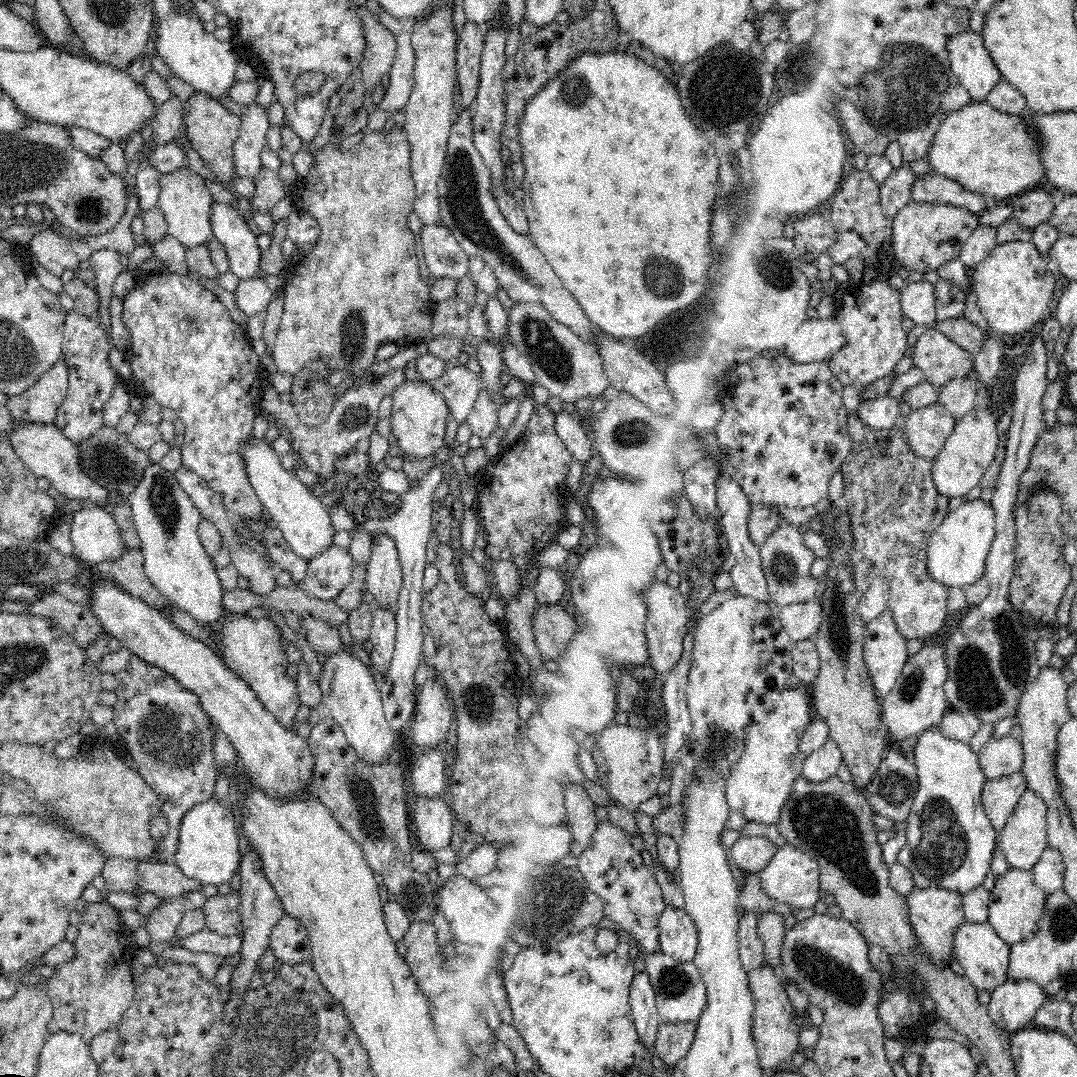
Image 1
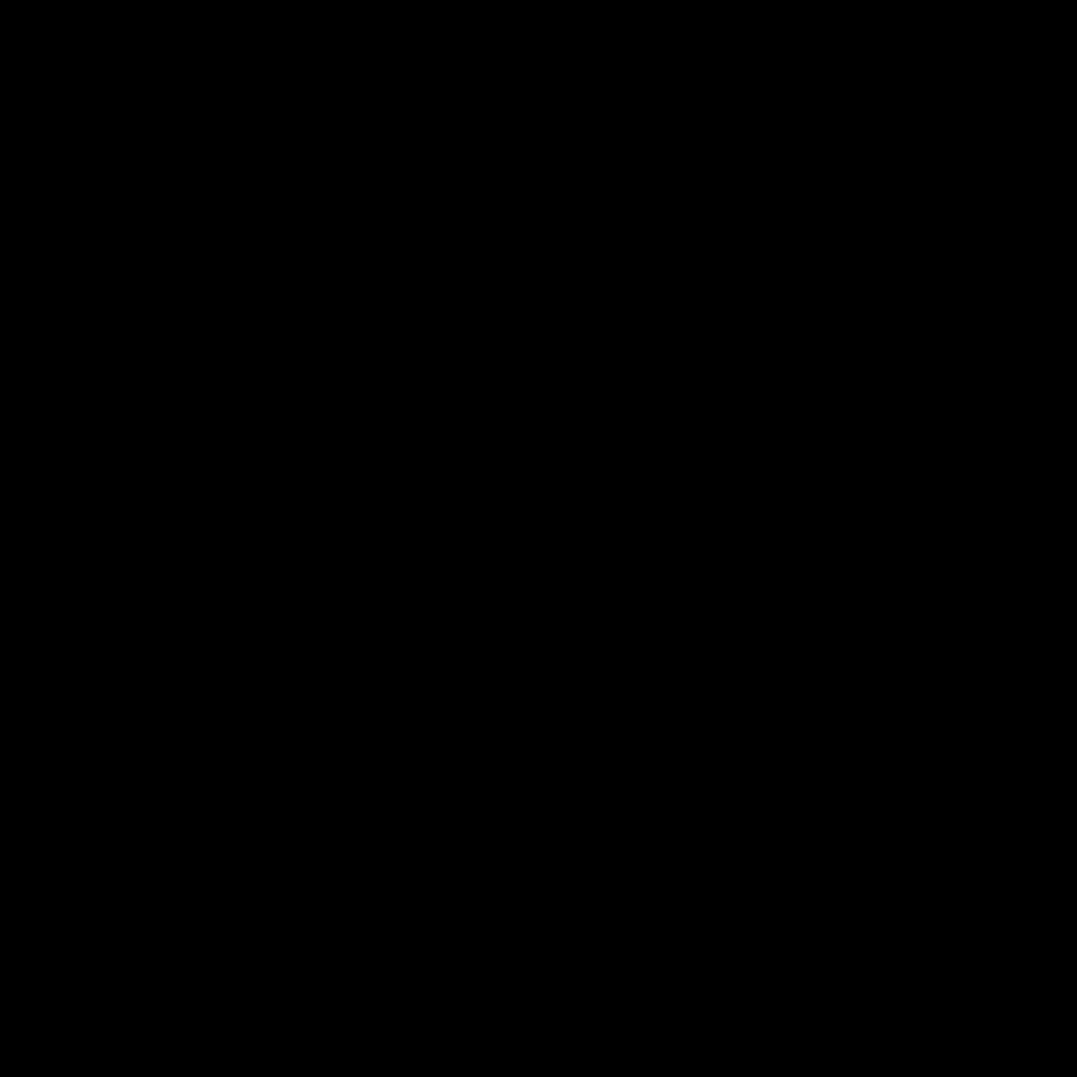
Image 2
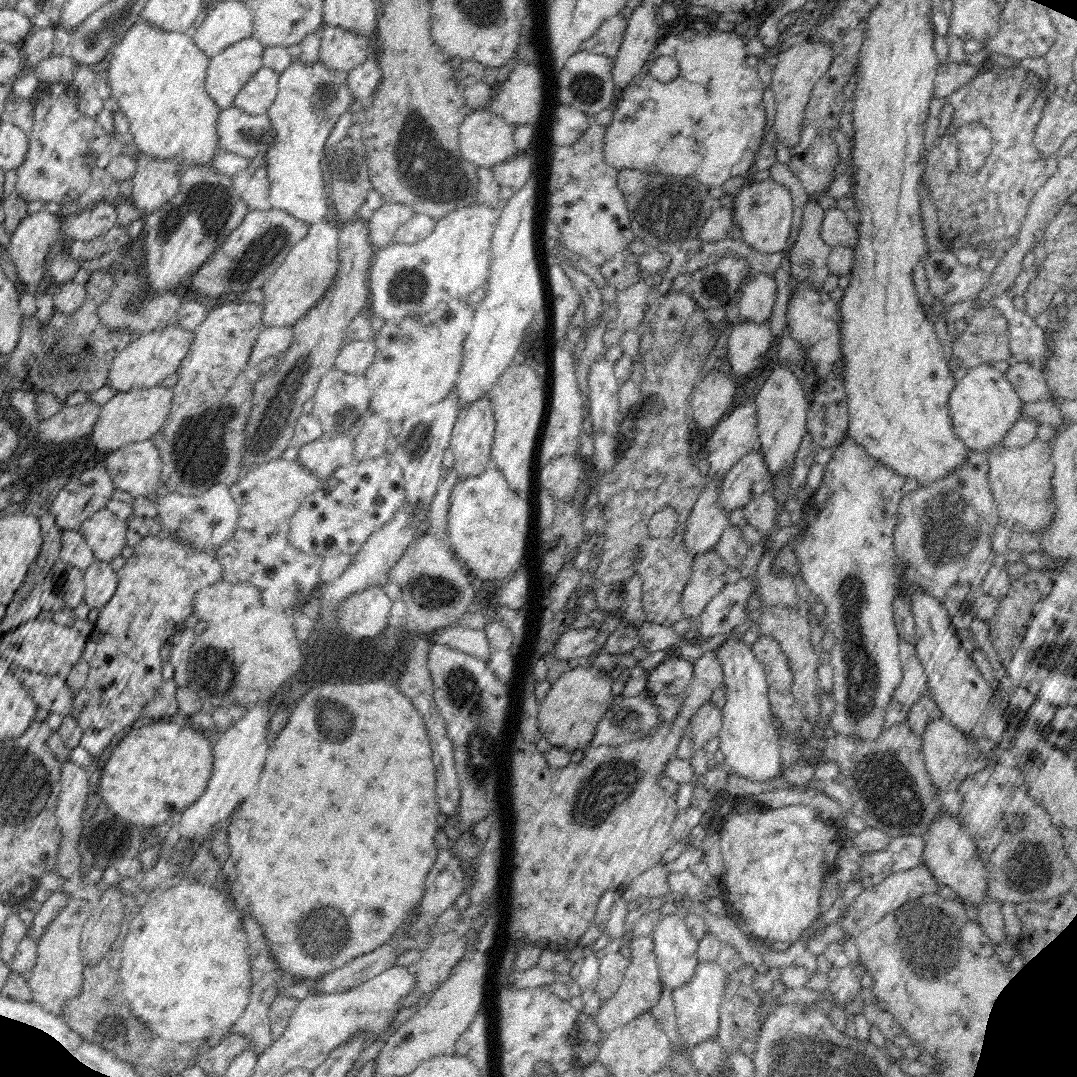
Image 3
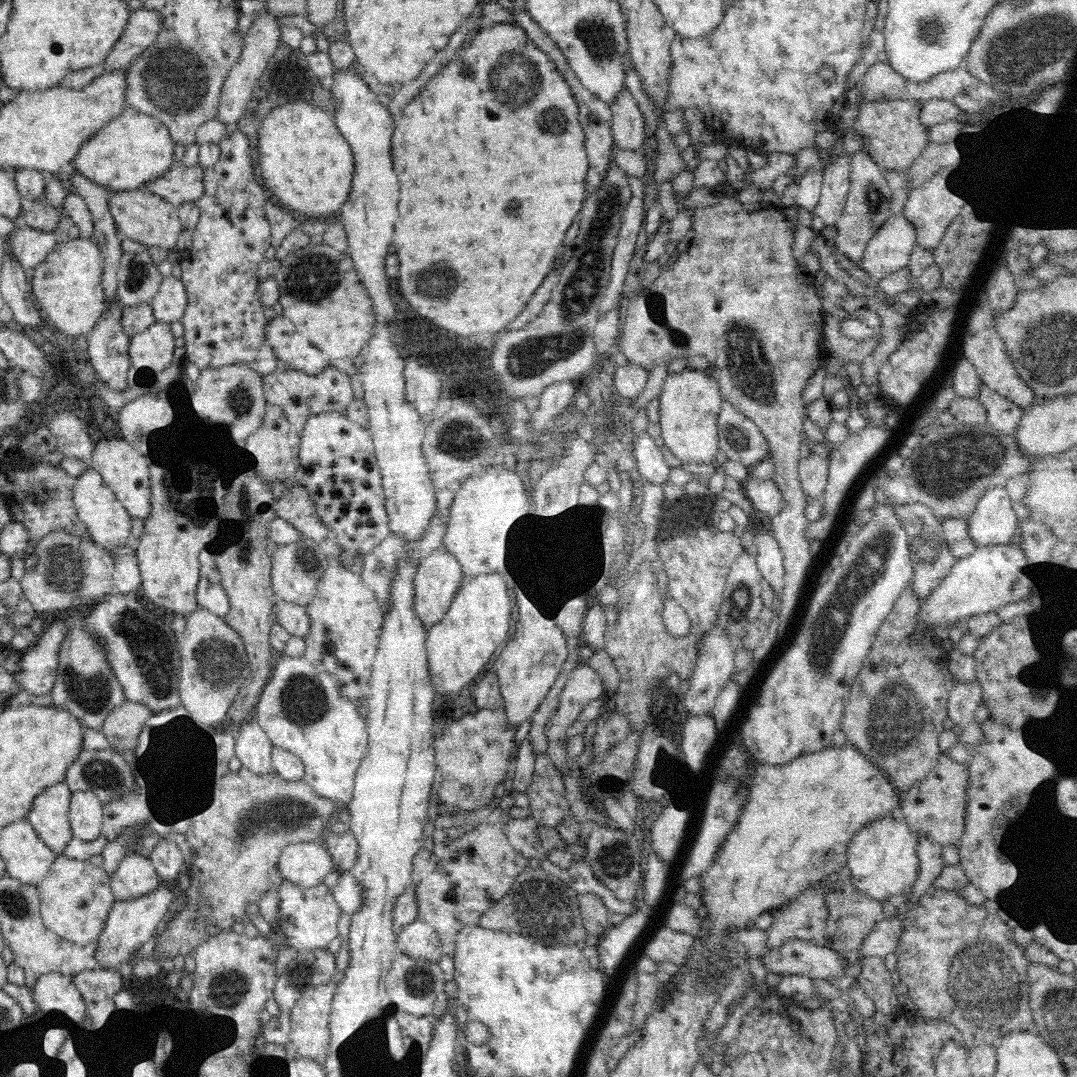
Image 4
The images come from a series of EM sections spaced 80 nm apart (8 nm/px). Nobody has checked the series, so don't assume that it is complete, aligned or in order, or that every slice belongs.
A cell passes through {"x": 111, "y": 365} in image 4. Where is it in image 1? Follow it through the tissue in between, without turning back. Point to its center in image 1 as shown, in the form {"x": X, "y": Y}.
{"x": 957, "y": 396}

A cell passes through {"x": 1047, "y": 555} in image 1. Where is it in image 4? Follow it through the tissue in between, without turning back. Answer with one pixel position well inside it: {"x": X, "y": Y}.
{"x": 42, "y": 500}

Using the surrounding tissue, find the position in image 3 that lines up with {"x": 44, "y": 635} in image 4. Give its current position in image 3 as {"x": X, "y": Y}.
{"x": 142, "y": 231}

